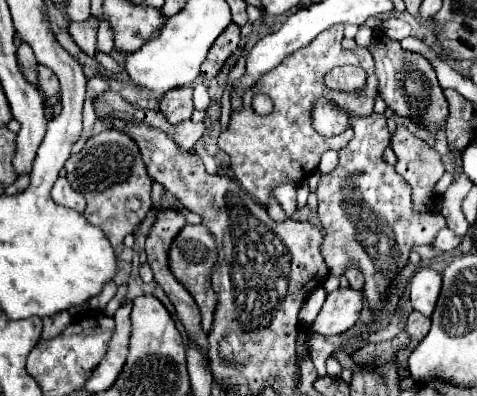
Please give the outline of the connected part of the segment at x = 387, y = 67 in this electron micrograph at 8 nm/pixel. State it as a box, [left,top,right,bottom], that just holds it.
[370,30,448,130]

